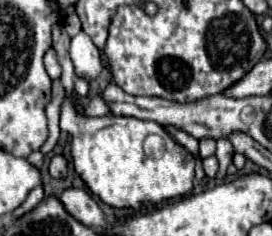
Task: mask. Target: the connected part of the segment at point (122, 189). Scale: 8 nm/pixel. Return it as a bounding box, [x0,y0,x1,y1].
[52,26,194,210]

